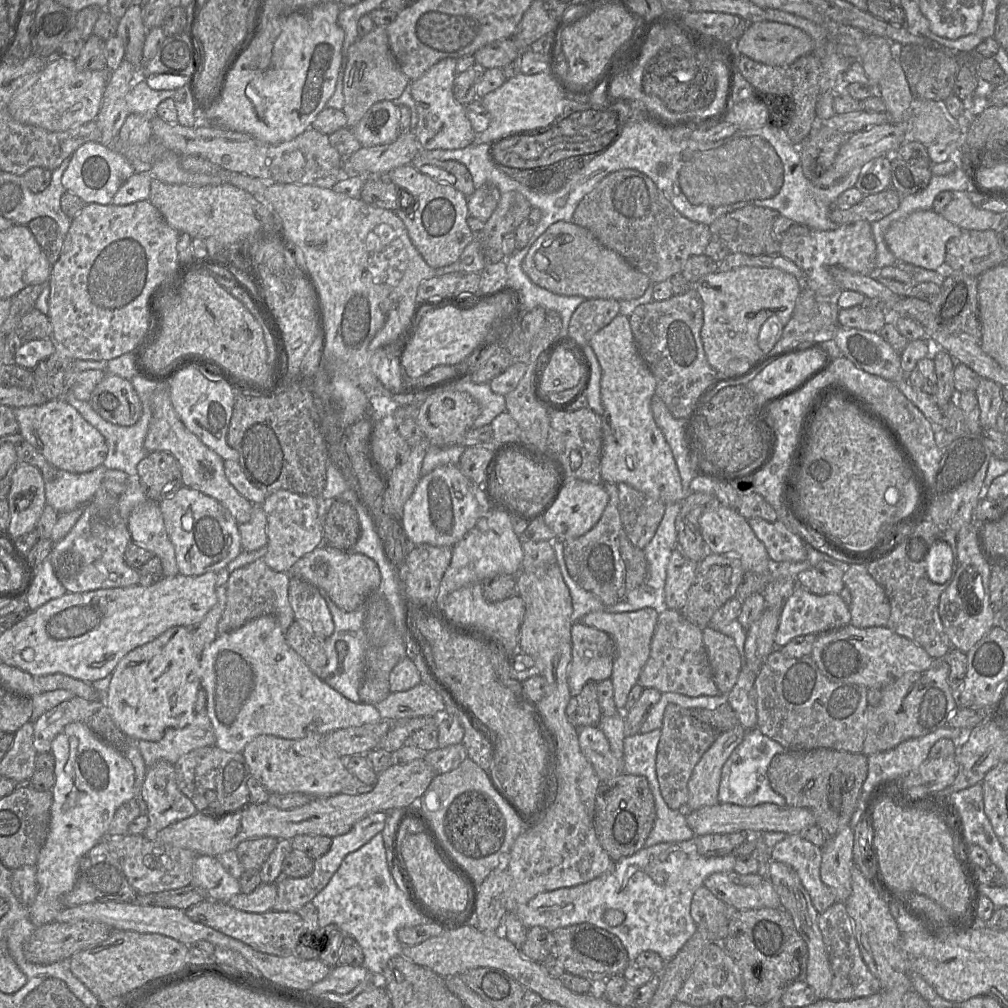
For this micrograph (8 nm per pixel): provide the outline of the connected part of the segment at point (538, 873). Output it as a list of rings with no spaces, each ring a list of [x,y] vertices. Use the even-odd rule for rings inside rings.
[[[557,563],[536,572],[521,570],[515,579],[516,593],[525,605],[525,615],[520,627],[519,651],[534,659],[540,671],[539,675],[546,679],[545,695],[536,702],[536,705],[543,716],[545,725],[551,732],[553,772],[545,807],[539,813],[522,819],[523,831],[505,856],[503,866],[512,878],[510,894],[505,903],[507,912],[515,912],[520,905],[527,903],[539,893],[589,882],[612,871],[615,866],[615,862],[600,845],[594,827],[594,809],[600,779],[580,749],[578,728],[569,721],[566,715],[566,707],[571,699],[567,681],[568,666],[572,658],[571,628],[573,622],[571,615],[573,608],[570,591]]]

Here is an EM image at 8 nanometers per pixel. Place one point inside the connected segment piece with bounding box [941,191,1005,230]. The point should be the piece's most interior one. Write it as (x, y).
(960, 211)

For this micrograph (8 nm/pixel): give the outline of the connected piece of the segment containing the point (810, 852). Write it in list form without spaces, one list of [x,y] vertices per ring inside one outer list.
[[[792,834],[786,836],[773,847],[771,858],[790,866],[797,873],[819,914],[836,903],[833,891],[821,881],[821,848],[798,834]]]

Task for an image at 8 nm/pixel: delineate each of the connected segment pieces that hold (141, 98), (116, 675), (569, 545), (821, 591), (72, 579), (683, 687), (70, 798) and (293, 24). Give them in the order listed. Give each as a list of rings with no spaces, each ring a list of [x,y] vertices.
[[[144,77],[136,79],[132,85],[131,91],[126,96],[126,102],[129,114],[138,114],[145,118],[152,119],[157,116],[156,109],[158,105],[168,99],[173,98],[175,90],[153,90]]]
[[[171,627],[153,641],[132,650],[120,660],[111,675],[105,705],[115,724],[129,738],[156,742],[168,729],[184,728],[194,719],[195,702],[201,689],[201,670],[200,655],[193,650],[189,627]]]
[[[603,483],[608,503],[599,521],[585,534],[563,541],[564,560],[571,578],[584,590],[597,596],[605,606],[619,602],[628,592],[641,587],[648,575],[648,563],[643,549],[635,547],[628,539],[618,511],[617,484]]]
[[[821,561],[800,572],[796,577],[796,584],[816,595],[839,595],[844,588],[843,575],[842,569],[827,561]]]
[[[88,505],[73,528],[53,545],[49,560],[59,582],[69,593],[84,593],[99,589],[126,588],[139,584],[138,569],[129,567],[124,553],[132,539],[124,520],[102,520],[93,516]]]
[[[667,609],[658,615],[658,620],[651,640],[649,658],[640,672],[637,684],[643,688],[655,688],[661,693],[678,693],[689,697],[717,696],[717,688],[707,652],[703,643],[703,628],[687,620],[681,611]]]
[[[73,722],[52,741],[55,784],[49,832],[36,867],[38,893],[28,908],[36,926],[55,921],[64,909],[63,896],[75,886],[82,858],[105,839],[117,809],[134,799],[135,769],[126,756],[100,741],[81,722]]]
[[[338,1],[327,2],[317,5],[308,10],[292,12],[288,15],[280,15],[273,19],[267,19],[254,38],[247,50],[240,56],[231,72],[228,75],[226,85],[219,97],[209,104],[198,104],[196,111],[199,113],[199,122],[206,125],[215,125],[235,132],[247,133],[261,142],[267,144],[277,144],[292,140],[305,130],[311,127],[316,116],[326,107],[328,100],[333,95],[340,67],[342,65],[342,46],[344,42],[344,31],[338,24],[338,15],[342,6]]]

